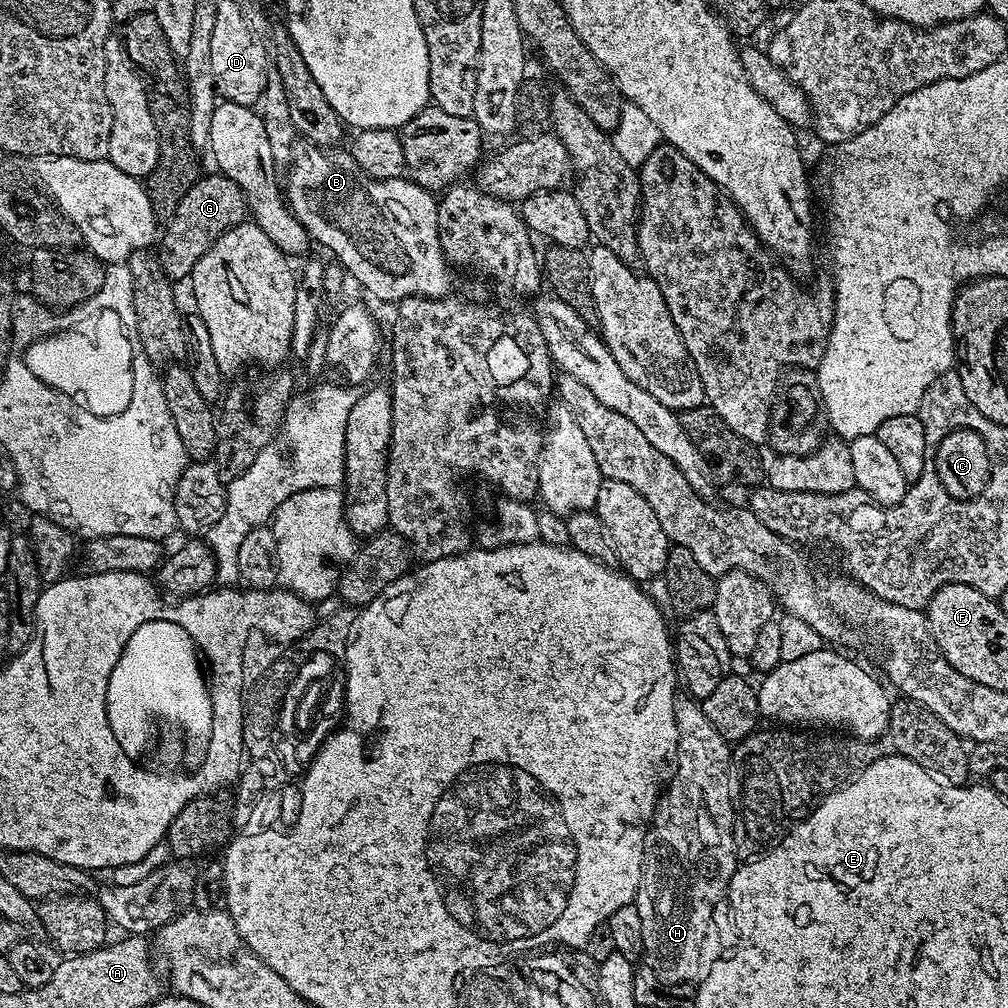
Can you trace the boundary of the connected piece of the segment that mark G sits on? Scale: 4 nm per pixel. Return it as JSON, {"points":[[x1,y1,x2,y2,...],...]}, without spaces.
{"points":[[223,174,216,176,201,175,190,190,186,190,186,198,178,202,172,216,167,217,162,228,162,239,159,241,158,259,160,269,173,282,187,281,191,277,194,266,210,250,210,246,224,232,229,232,234,226,245,223,249,215,248,204,240,189,230,177]]}

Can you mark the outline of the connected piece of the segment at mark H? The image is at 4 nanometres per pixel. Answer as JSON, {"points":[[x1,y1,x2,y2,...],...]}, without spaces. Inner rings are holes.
{"points":[[685,694,685,696,681,695,674,707,674,755,676,768,670,772,670,779,667,781,659,804,656,805,656,814,652,817,652,822,648,826,648,832,642,841,642,871,640,874,640,885,635,889,636,899,634,901,638,914,642,917,644,956,647,963,651,964,653,973,660,984,666,980,689,981,695,978,697,952,700,952,701,939,706,936,706,932,710,928,710,920,714,910,712,901,727,893,728,883,732,881,732,875,736,873,738,867,738,853,736,851,736,843,734,842,736,805,738,803,737,797,734,795,734,752,730,747,729,741,724,740,722,734,710,724,710,720,706,718,701,705,688,694]]}

